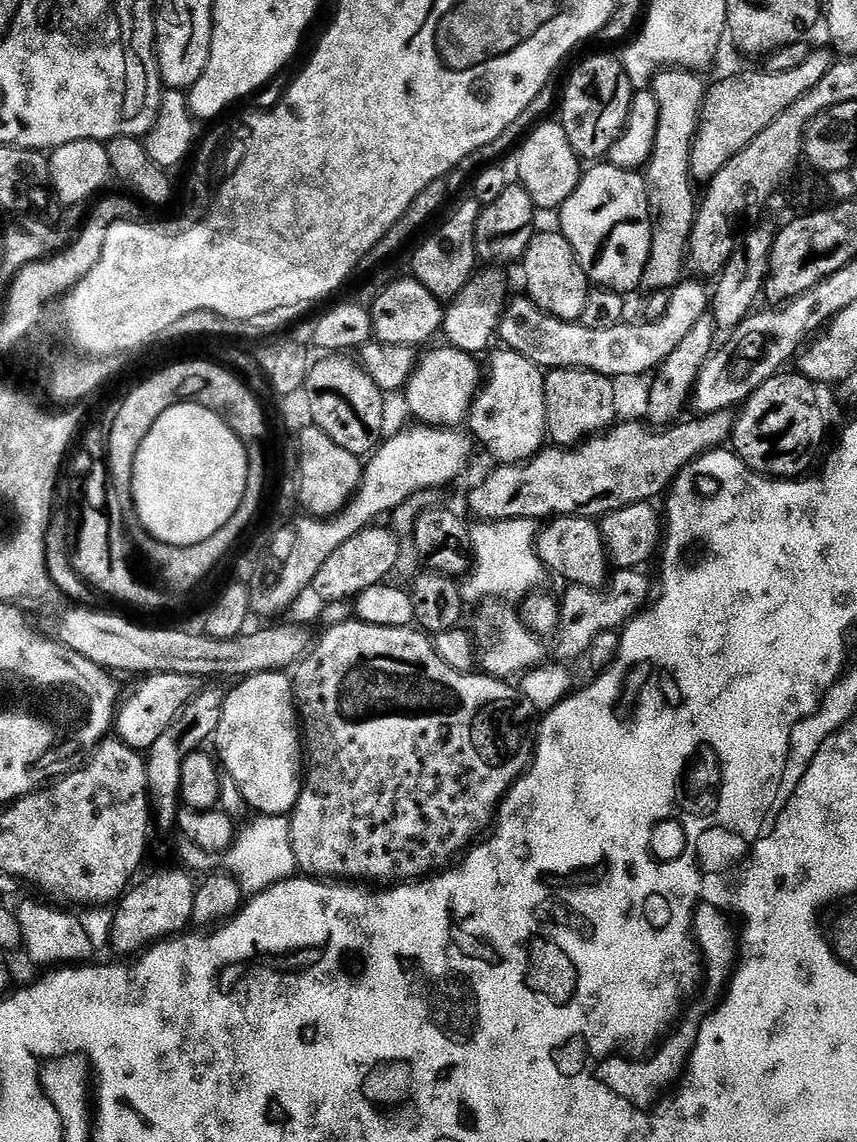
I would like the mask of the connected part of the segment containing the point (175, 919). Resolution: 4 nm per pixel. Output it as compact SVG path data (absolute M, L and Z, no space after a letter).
M183 867L160 868L152 872L141 884L133 883L119 897L112 916L112 944L120 952L141 949L159 938L169 937L177 930L184 930L193 919L194 898L197 885Z

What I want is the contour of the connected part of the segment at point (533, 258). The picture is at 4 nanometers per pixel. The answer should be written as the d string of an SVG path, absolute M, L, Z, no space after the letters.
M556 230L540 232L536 237L533 235L524 249L523 264L524 284L528 287L527 299L549 316L557 316L559 320L576 322L581 319L590 290L590 281L580 269L580 263L564 235Z

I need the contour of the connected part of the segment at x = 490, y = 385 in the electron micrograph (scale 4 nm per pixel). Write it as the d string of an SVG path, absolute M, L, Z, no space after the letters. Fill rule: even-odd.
M511 350L499 351L492 356L488 381L485 384L483 381L482 387L467 405L467 431L474 437L475 443L479 447L481 444L496 462L524 462L539 452L546 440L544 376L541 369L522 354Z

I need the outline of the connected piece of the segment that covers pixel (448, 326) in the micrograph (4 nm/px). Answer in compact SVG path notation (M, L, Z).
M486 266L472 276L463 290L454 296L441 313L441 333L445 343L466 353L479 354L493 340L500 315L508 300L508 276L503 267Z

